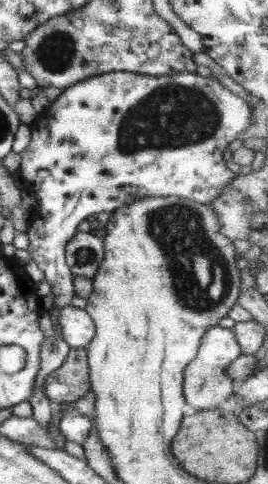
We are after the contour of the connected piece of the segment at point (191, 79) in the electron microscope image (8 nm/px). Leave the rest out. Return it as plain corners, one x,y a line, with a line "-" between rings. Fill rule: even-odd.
125,72
95,75
77,81
59,94
37,120
30,123
31,134
27,148
21,151
19,171
21,190
27,190
37,199
37,205
30,212
29,246
26,249
43,271
43,279
51,286
54,294
54,308
49,310
55,334
43,340
39,354
39,374
35,378
35,393
29,403
33,409
33,420
43,428
53,420
51,400
43,391
45,378
57,370
67,358
71,347
63,340
59,325
59,312
71,304
75,297
73,281
75,276
66,263
67,243
77,234
83,220
99,212
119,210
135,198
145,196
179,197
209,205
219,198
234,175
227,168
223,154
243,130
251,126
252,107
246,100
233,94
215,77
199,76
196,73
177,73
163,76
149,76

